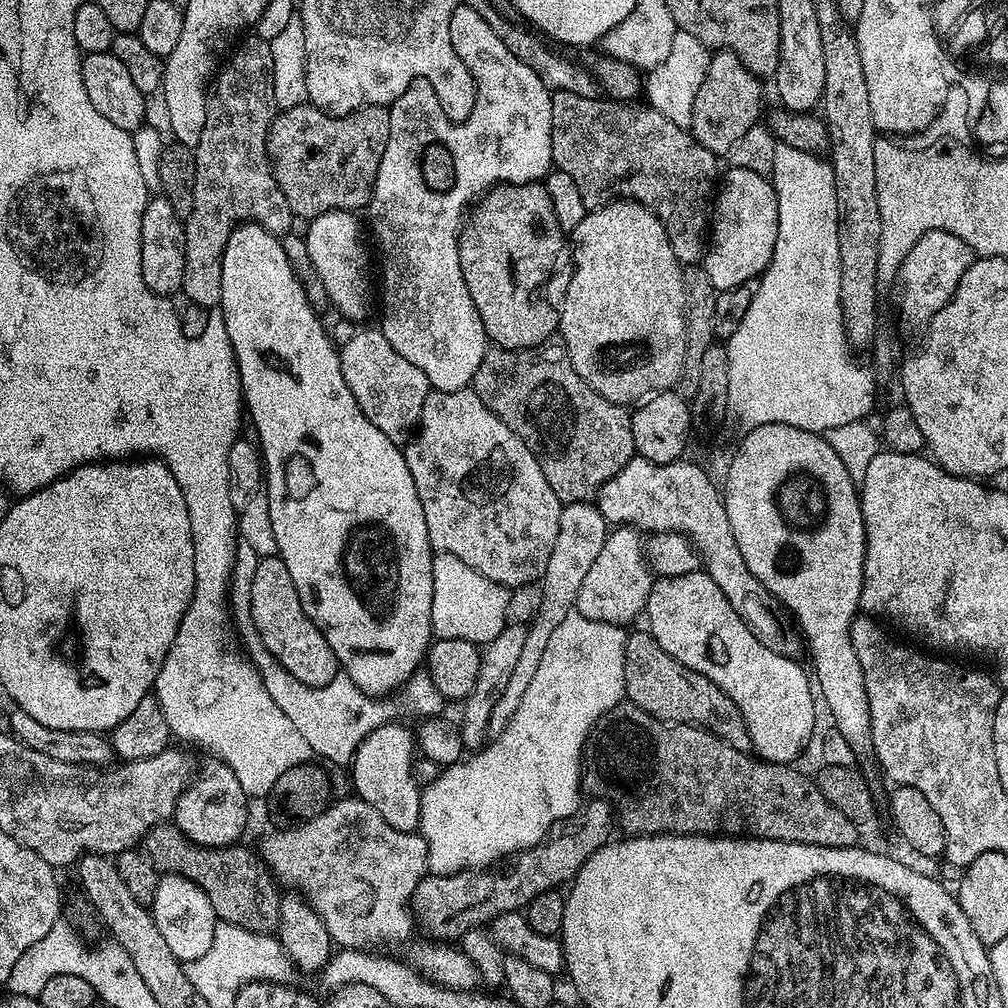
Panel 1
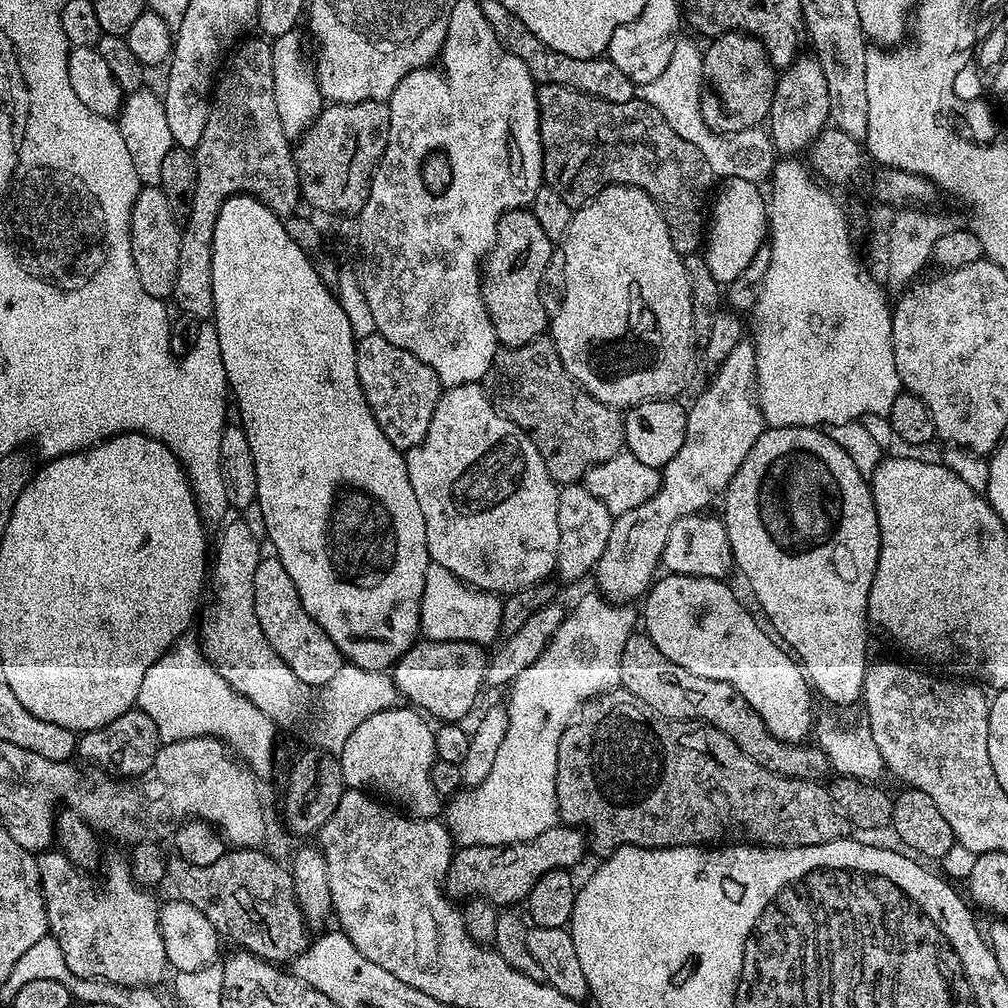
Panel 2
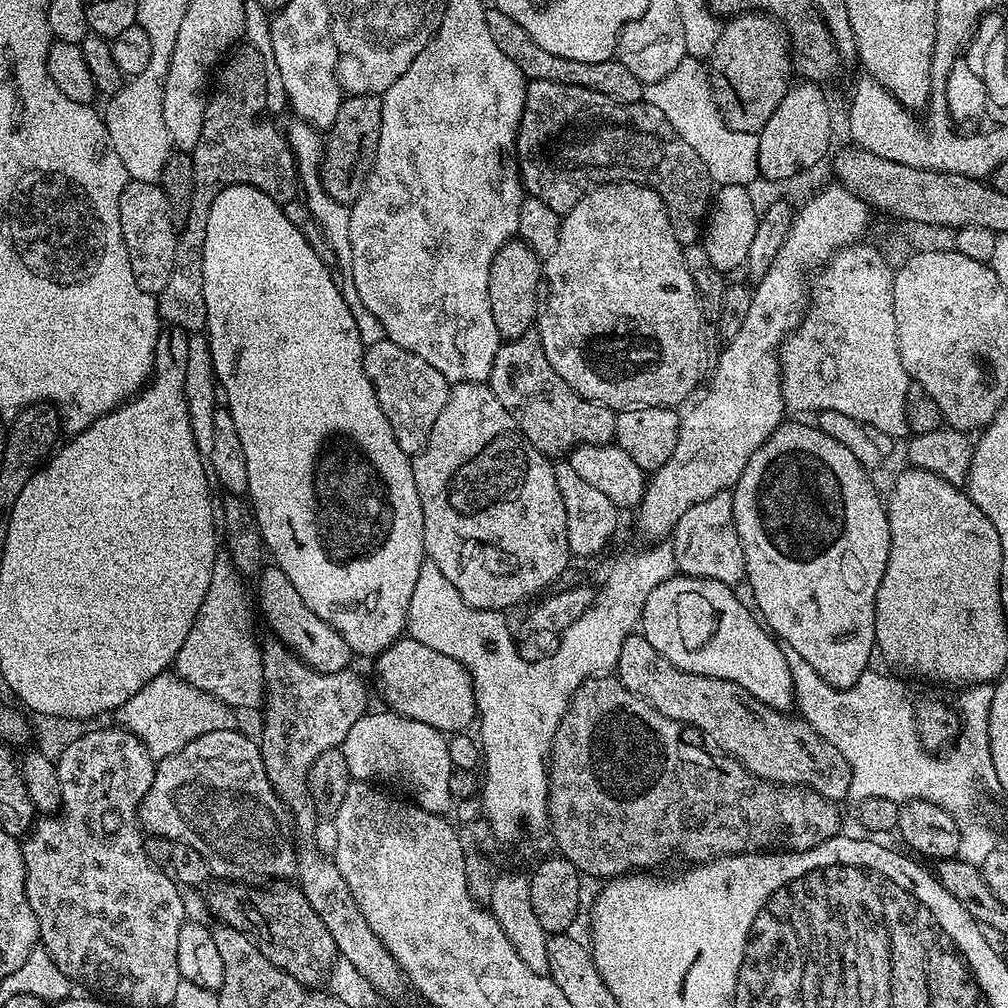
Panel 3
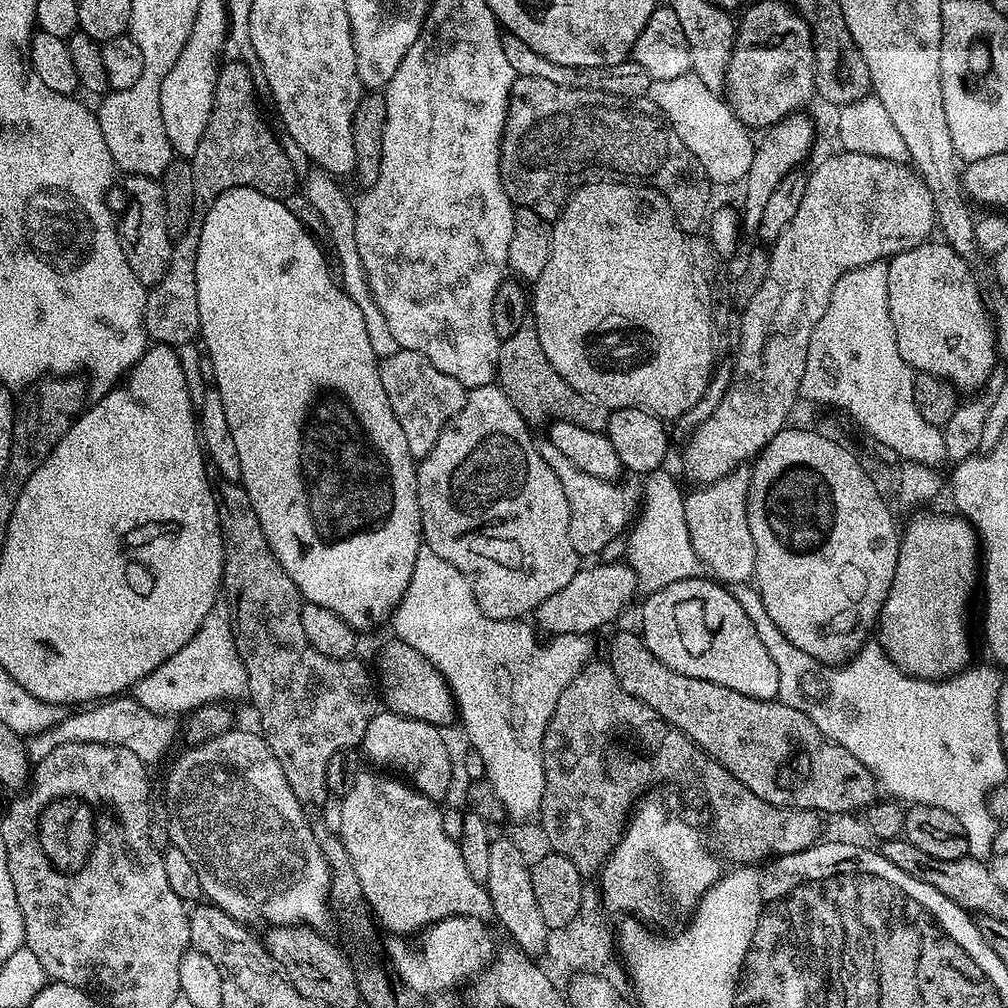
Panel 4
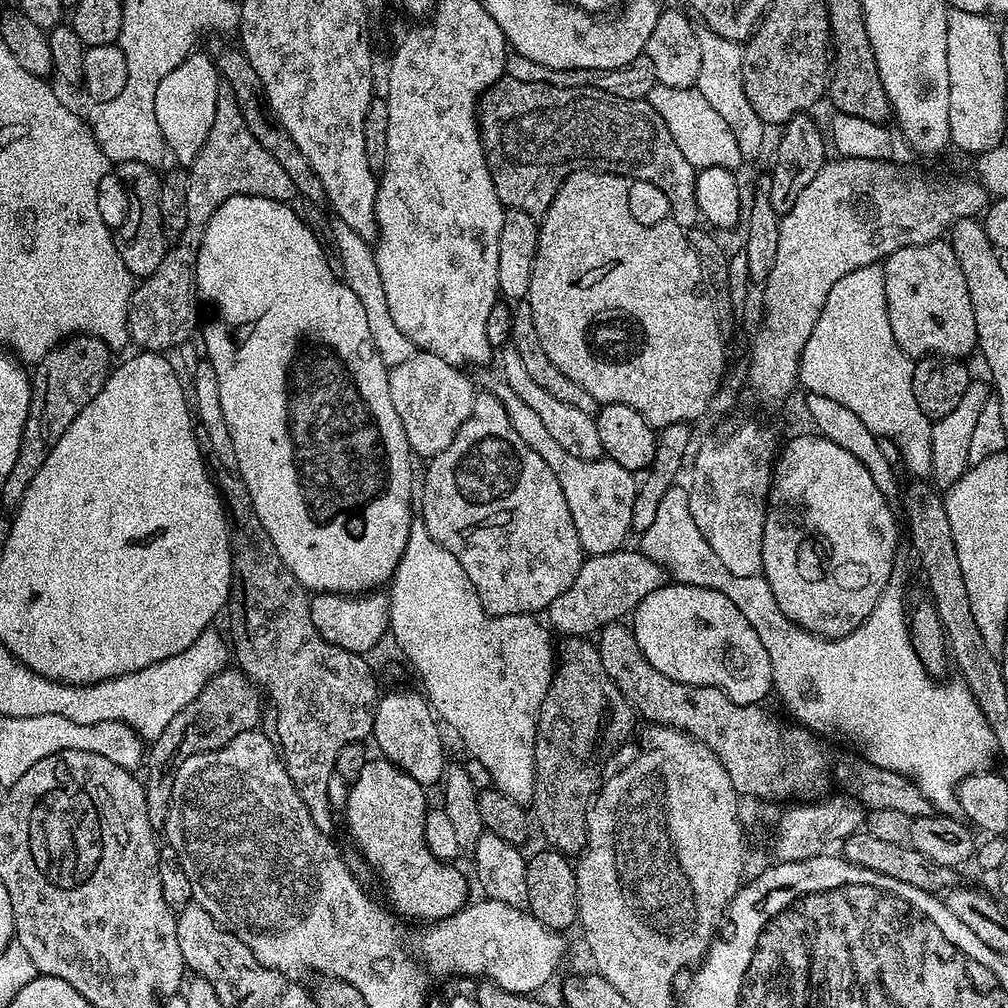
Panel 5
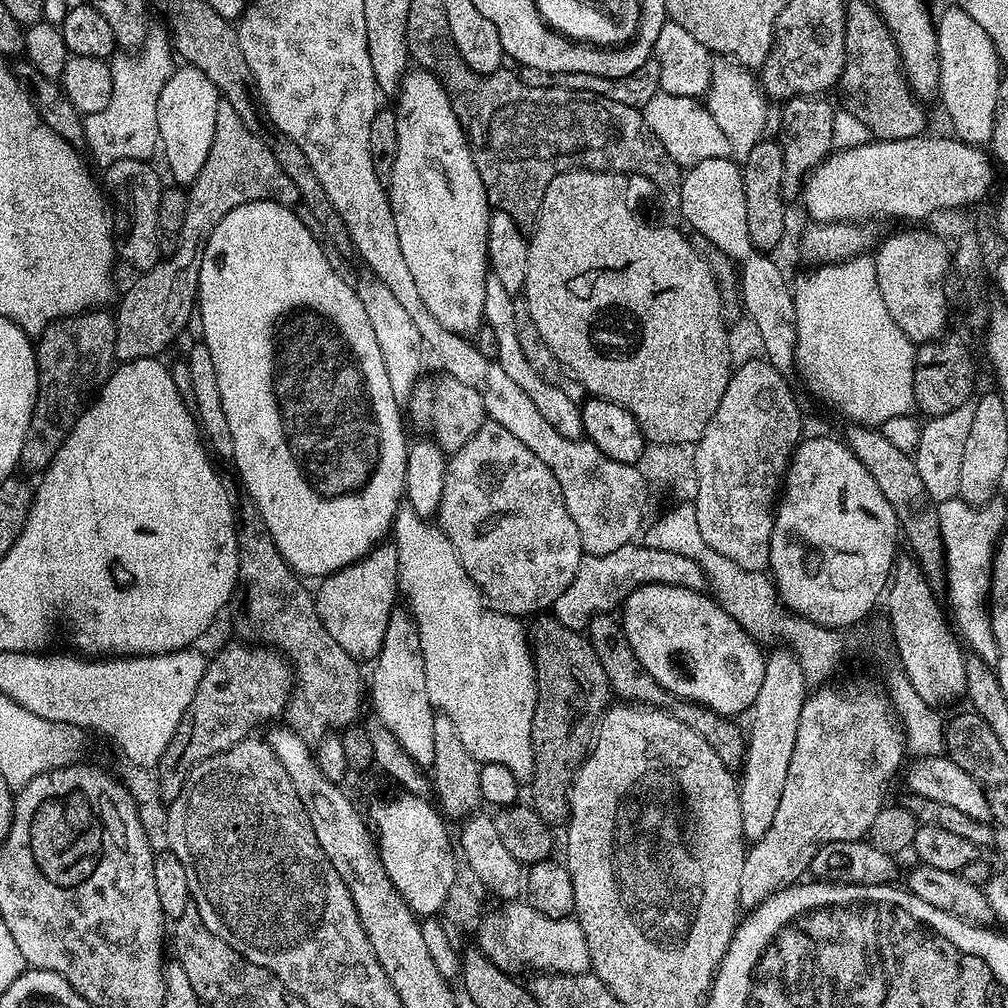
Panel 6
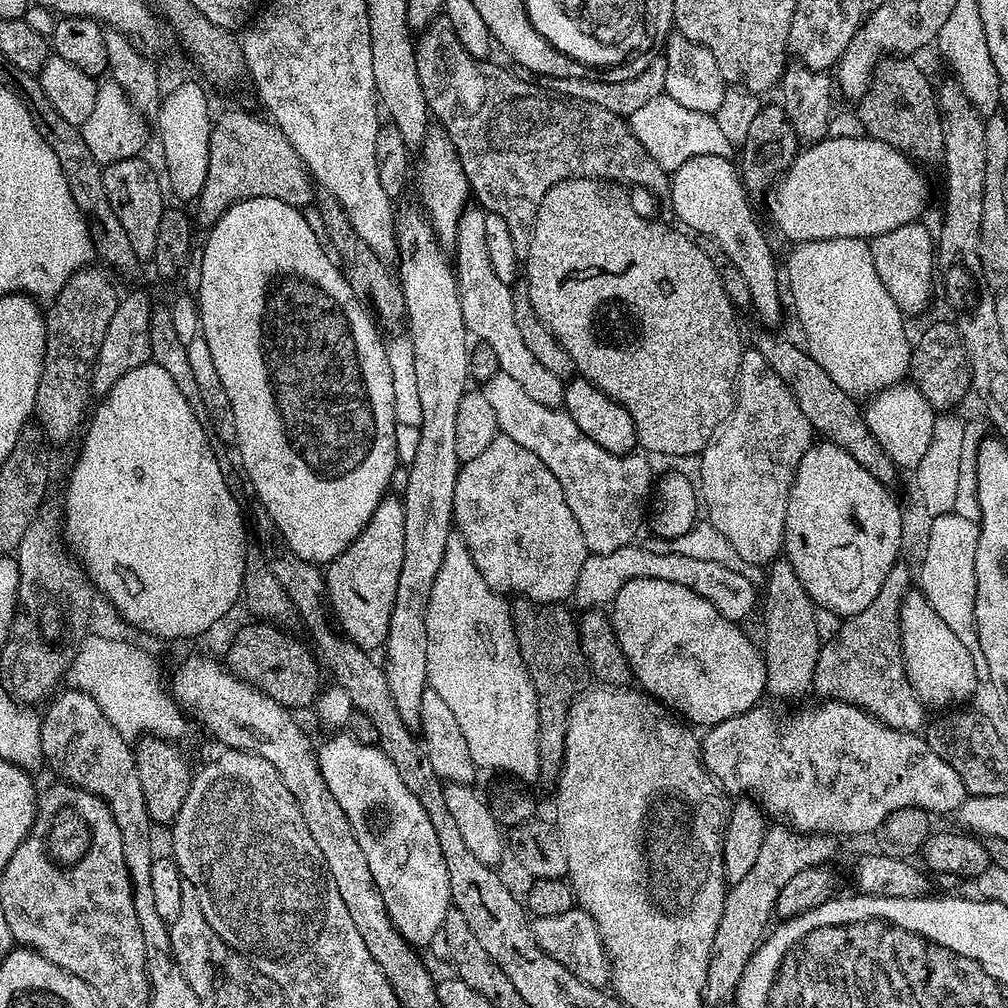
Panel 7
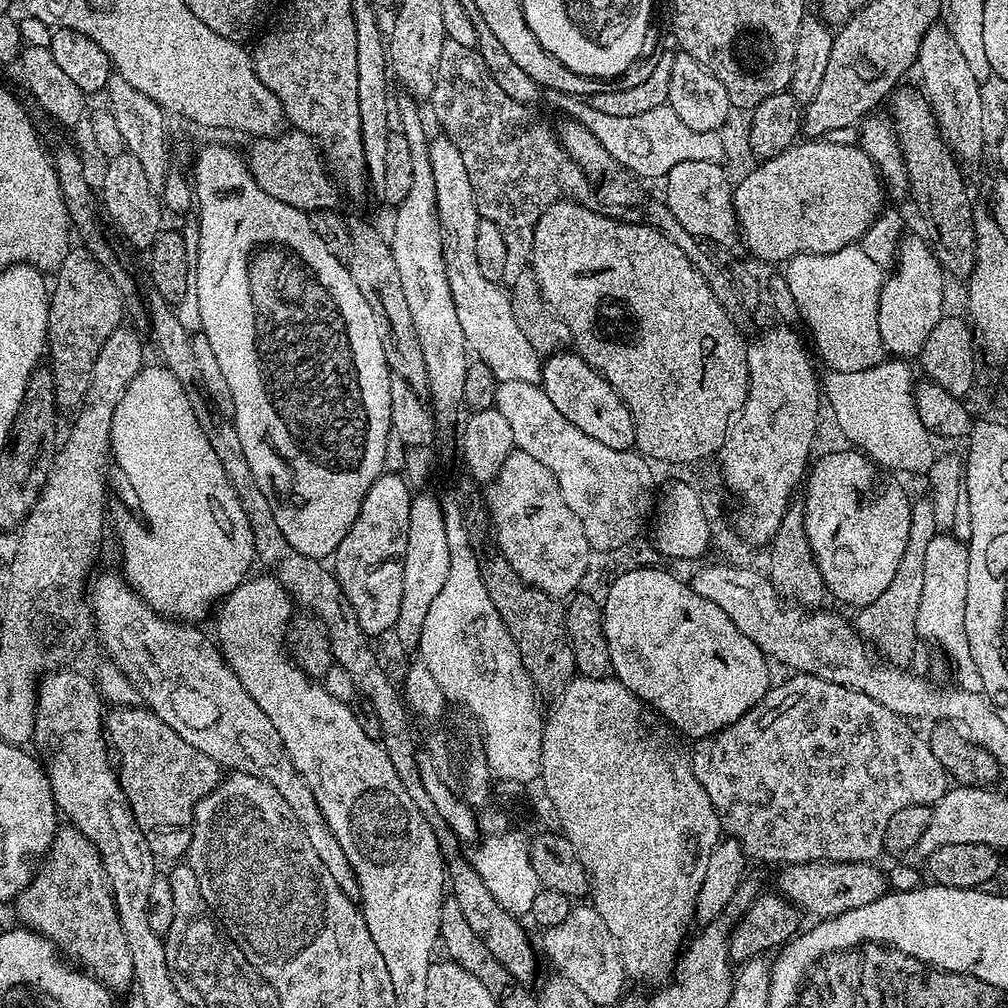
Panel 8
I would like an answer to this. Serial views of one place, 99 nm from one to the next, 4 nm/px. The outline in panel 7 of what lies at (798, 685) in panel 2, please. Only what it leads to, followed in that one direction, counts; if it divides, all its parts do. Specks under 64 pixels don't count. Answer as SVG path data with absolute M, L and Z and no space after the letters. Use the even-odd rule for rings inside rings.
M634 578L630 582L626 582L626 586L622 586L622 590L618 590L618 594L612 599L610 615L614 634L618 638L618 646L622 646L622 654L626 654L626 662L630 666L635 683L655 700L659 700L665 708L683 717L689 725L711 726L718 722L726 722L726 718L740 716L761 703L760 695L763 697L768 687L763 651L758 647L757 641L755 644L740 629L743 627L737 621L727 620L722 614L718 614L718 610L714 610L714 606L710 606L710 602L706 602L706 598L694 594L694 590L686 590L686 586L674 586L674 582L662 582L662 578Z

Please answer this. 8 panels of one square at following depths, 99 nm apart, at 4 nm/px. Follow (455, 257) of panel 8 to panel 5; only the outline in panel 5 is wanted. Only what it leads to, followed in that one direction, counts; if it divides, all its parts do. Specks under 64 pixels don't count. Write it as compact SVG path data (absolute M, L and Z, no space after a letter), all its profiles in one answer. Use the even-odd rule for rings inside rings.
M505 347L502 355L504 355L503 383L507 384L510 390L514 390L514 394L518 394L518 398L522 398L522 402L526 402L526 406L532 407L538 414L538 418L542 418L542 423L546 425L546 431L553 436L554 442L558 442L558 446L562 446L562 450L574 454L574 458L601 459L604 451L602 441L598 439L596 417L578 410L578 406L570 406L570 402L561 402L559 398L554 398L554 394L549 394L545 388L538 386L538 382L534 382L534 378L530 378L526 366L522 363L522 358L518 358L515 348Z

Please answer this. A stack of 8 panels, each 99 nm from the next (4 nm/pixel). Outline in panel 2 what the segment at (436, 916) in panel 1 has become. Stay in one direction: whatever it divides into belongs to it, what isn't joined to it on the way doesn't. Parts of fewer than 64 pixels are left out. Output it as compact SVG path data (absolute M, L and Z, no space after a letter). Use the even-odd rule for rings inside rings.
M557 826L538 834L538 838L530 838L517 844L469 844L461 847L453 855L446 881L447 895L453 898L479 898L489 900L497 906L516 906L516 903L527 901L530 890L534 890L534 882L542 878L550 870L575 869L575 864L589 851L590 845L585 833L579 828Z

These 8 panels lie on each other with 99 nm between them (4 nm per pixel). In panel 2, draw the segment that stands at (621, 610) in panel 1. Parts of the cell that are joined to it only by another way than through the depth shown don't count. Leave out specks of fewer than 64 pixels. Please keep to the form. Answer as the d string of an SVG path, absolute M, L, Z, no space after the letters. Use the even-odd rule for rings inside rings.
M751 339L740 341L726 362L722 362L715 369L708 389L697 398L688 408L686 418L686 438L678 449L678 454L670 458L668 465L662 469L660 488L646 502L634 506L634 510L626 510L626 514L615 517L610 530L610 542L606 542L606 550L602 550L602 558L596 563L594 577L599 595L605 600L613 602L636 602L647 593L657 579L658 571L664 558L666 538L670 538L670 526L684 516L694 516L705 511L704 508L712 499L727 492L728 483L738 474L738 466L746 462L746 454L758 442L764 433L764 415L760 409L760 397L756 395L756 346Z

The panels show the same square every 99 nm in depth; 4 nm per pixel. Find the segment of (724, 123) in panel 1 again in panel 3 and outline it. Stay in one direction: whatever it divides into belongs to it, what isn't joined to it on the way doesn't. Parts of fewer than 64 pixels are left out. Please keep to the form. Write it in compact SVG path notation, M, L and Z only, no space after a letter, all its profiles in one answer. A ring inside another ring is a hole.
M742 12L723 25L706 64L714 102L726 122L739 132L760 133L794 84L787 32L763 12Z

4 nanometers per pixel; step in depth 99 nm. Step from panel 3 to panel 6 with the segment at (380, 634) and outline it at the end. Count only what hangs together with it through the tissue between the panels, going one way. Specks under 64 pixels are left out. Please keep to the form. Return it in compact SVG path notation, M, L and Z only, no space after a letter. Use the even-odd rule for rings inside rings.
M250 202L230 210L230 214L226 214L226 218L222 218L222 222L218 222L218 226L214 226L202 254L198 320L200 316L200 328L204 331L202 343L210 350L210 358L214 358L214 371L218 373L218 394L222 394L222 410L226 410L226 423L230 426L230 438L234 438L234 454L230 460L231 463L236 463L236 472L240 475L241 482L244 483L243 491L254 502L254 506L258 506L258 514L262 514L262 522L266 522L266 530L270 530L270 538L274 538L274 546L278 546L278 550L282 554L282 558L288 563L289 568L304 578L309 578L308 576L323 578L329 576L331 572L337 572L346 566L355 564L391 533L392 521L396 519L396 507L405 499L404 483L408 481L406 478L406 458L408 457L410 440L404 437L405 417L402 415L402 405L398 403L394 398L393 391L390 390L390 377L386 375L386 366L382 366L382 350L378 350L378 341L374 339L374 329L370 327L370 318L366 318L366 310L362 310L362 302L358 298L355 287L351 283L347 284L336 273L335 266L328 261L328 256L324 253L325 245L318 239L317 233L303 219L300 221L292 212L295 211L291 207L274 202Z

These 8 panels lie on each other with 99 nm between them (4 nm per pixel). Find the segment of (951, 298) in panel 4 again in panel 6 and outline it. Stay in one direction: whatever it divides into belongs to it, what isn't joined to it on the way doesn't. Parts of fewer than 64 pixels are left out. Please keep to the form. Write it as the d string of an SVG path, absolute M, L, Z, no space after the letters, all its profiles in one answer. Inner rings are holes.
M912 226L909 232L896 232L879 241L874 252L876 261L879 293L890 312L890 317L898 324L906 338L914 345L926 344L945 335L944 327L948 324L948 276L950 277L950 248L944 245L940 236L932 232L923 232L923 227Z

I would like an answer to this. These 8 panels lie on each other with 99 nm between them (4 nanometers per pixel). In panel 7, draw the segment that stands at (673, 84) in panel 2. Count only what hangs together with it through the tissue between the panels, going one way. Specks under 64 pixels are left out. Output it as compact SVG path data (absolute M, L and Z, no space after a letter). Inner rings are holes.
M666 95L653 98L646 102L646 106L634 110L627 121L632 127L634 138L642 142L646 154L650 154L650 158L654 158L654 162L658 162L658 166L662 166L669 174L673 174L684 162L698 155L731 157L734 152L734 146L722 134L713 113L689 110Z

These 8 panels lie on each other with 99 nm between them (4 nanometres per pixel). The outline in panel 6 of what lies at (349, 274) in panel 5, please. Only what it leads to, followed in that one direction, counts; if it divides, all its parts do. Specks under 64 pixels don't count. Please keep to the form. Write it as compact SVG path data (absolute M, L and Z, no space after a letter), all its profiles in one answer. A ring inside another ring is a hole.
M371 274L365 277L365 280L355 281L354 287L362 302L362 310L366 310L366 318L370 318L370 327L374 329L378 350L382 350L382 366L386 366L386 375L390 377L390 390L398 403L404 406L412 397L412 389L422 374L420 363L423 362L424 355L426 356L424 339L418 334L418 326L414 326L410 314L406 314L406 309L399 304L398 298L394 298L390 286Z

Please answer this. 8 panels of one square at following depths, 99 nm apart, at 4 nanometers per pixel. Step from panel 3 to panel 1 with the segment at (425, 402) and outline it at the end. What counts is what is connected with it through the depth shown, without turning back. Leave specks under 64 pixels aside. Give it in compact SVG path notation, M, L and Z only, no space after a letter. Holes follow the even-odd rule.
M376 326L354 333L344 348L342 344L339 353L342 378L346 378L346 386L350 386L350 394L354 394L354 402L358 402L362 414L366 414L390 442L407 445L420 423L422 402L426 402L430 391L426 374L402 358Z

